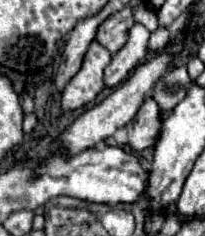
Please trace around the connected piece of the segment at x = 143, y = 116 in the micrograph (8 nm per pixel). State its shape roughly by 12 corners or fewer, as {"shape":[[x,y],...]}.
{"shape":[[148,97],[126,125],[134,151],[156,143],[162,121]]}

